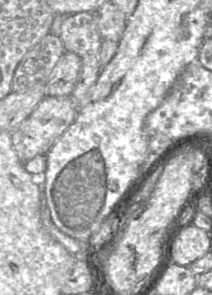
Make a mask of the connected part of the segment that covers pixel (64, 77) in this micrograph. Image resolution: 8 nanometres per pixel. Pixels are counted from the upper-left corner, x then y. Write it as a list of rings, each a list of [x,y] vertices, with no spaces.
[[[65,51],[49,76],[46,96],[70,96],[78,80],[80,69],[80,57]]]

